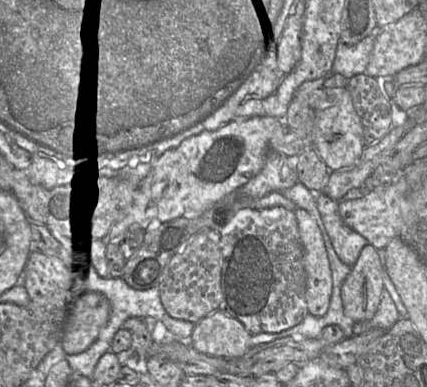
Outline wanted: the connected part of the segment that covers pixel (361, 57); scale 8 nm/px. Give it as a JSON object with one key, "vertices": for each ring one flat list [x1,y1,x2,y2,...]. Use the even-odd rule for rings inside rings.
{"vertices":[[370,35,354,45,340,41,332,71,341,74,348,80,365,73,371,60,374,43,375,35]]}

